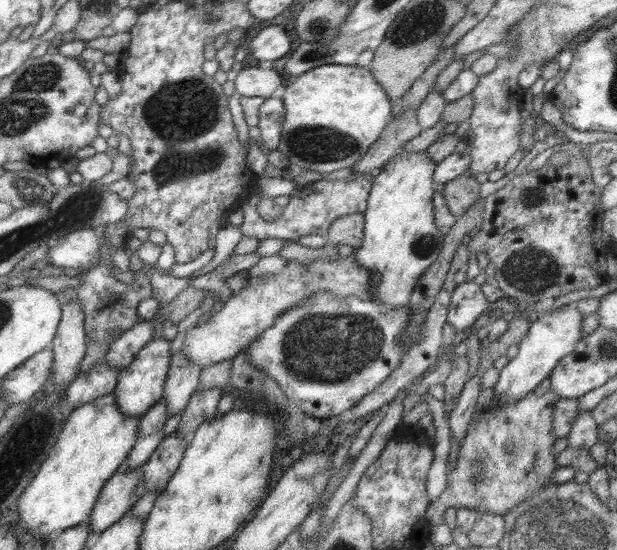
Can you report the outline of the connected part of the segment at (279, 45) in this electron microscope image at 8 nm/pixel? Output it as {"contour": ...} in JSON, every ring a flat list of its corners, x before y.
{"contour":[[270,25,258,32,250,41,250,56,262,65,268,65,274,59,283,59,290,53,290,37,278,25]]}

